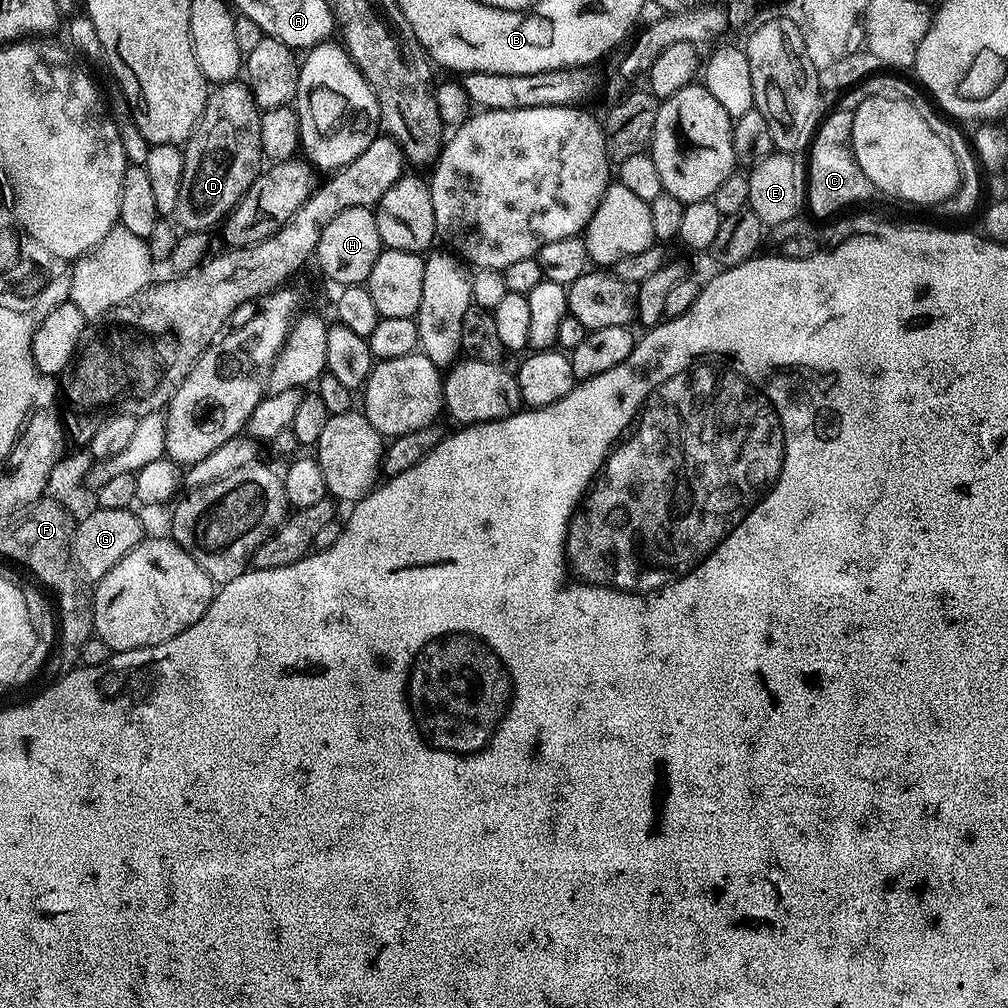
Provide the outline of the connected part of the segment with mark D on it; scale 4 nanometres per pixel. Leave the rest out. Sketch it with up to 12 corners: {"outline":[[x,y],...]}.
{"outline":[[243,79],[209,91],[182,148],[175,223],[217,227],[262,171]]}

